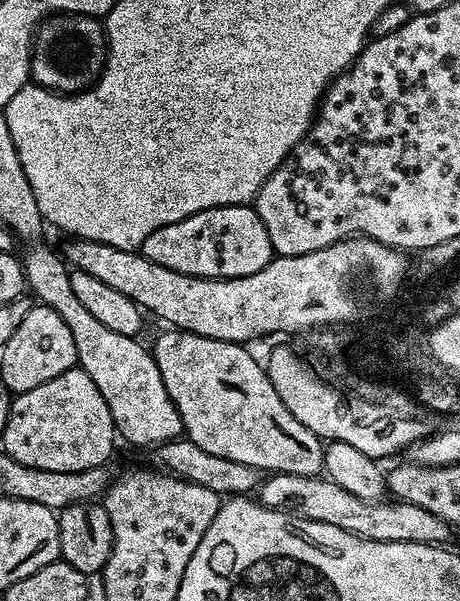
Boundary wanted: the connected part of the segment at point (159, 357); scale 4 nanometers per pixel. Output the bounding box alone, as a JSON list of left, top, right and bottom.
[150,329,324,475]

